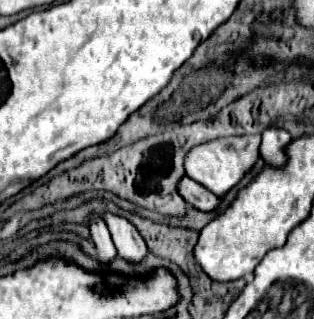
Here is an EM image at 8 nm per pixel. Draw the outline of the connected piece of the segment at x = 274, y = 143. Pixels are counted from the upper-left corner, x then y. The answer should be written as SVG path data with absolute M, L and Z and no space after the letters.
M266 127L262 131L262 145L260 145L260 155L266 163L272 165L282 165L284 163L284 145L290 141L292 137L288 135L288 131L284 131L282 127Z

